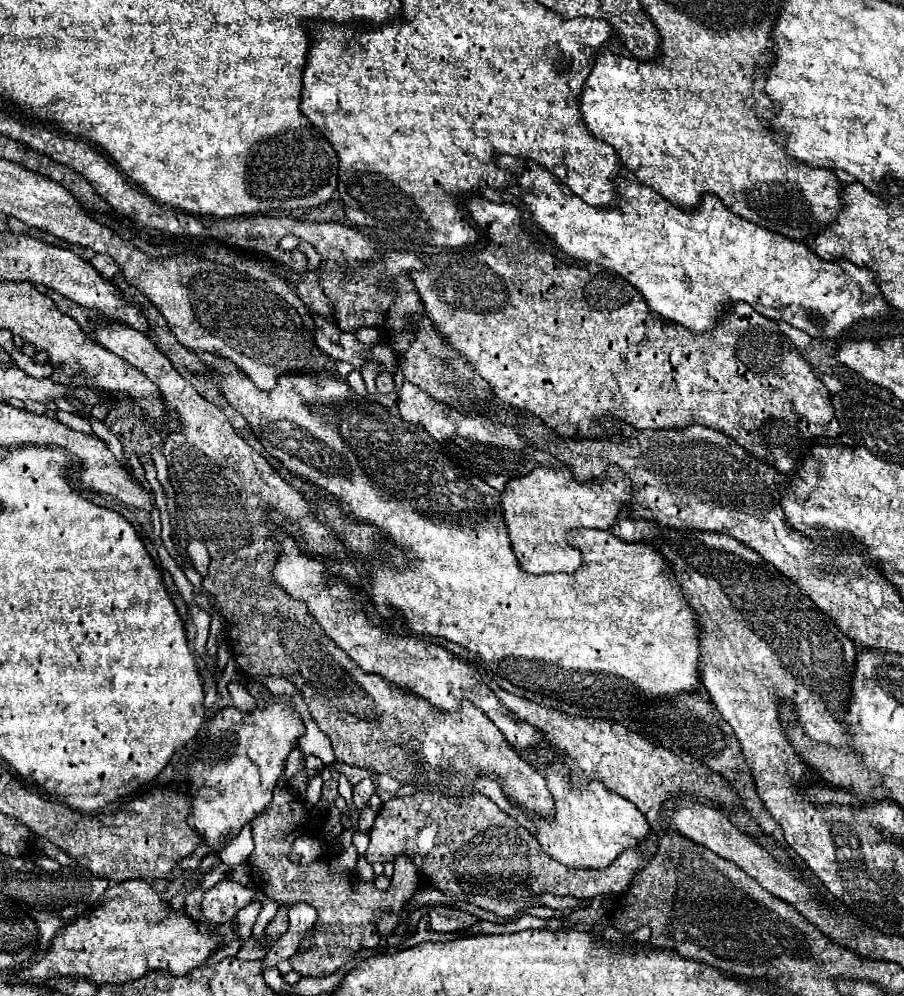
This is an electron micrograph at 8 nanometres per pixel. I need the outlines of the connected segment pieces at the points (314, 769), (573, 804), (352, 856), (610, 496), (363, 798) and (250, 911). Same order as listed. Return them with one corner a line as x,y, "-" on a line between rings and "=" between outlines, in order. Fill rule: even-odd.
305,756
305,768
307,768
309,778
313,778
313,776
317,776
317,774
323,772
325,764
317,756
=
553,762
547,766
535,766
537,772
547,780
549,792
555,798
557,818
555,822
547,822
535,814
523,812
537,824
537,842
541,848
555,858
557,862
569,868
607,868
621,852
629,848
637,848
651,832
645,816
633,806
629,800
619,794
607,790
599,782
593,786
573,788
569,780
567,766
563,762
=
351,846
351,848
345,848
345,852
337,856
329,864
329,868
331,868
331,874
343,874
343,872
353,872
355,864
357,864
357,850
355,846
=
535,468
535,472
529,472
521,478
513,478
507,482
507,488
501,496
501,508
503,508
503,520
507,520
509,540
511,548
521,564
521,568
529,574
555,574
565,572
573,574
581,564
581,552
571,548
565,542
565,532
573,528
597,528
597,530
609,530
615,522
617,512
631,502
631,482
619,468
607,470
605,478
595,478
587,482
577,482
569,468
=
364,779
358,783
353,790
353,803
358,810
362,810
375,793
375,786
370,779
=
253,900
247,908
243,908
243,910
237,914
237,924
239,924
239,934
241,934
241,938
247,938
247,936
251,934
251,928
253,928
253,924
255,924
255,920
257,920
261,908
263,908
261,902
259,902
259,900

